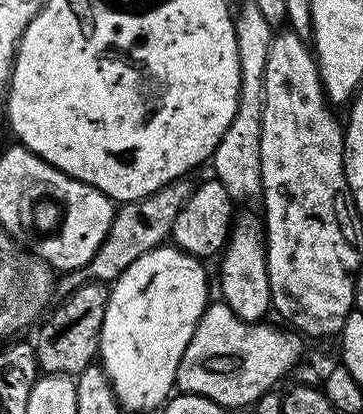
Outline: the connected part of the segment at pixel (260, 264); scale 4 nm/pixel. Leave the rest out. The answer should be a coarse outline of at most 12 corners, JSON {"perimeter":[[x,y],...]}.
{"perimeter":[[259,217],[233,225],[220,294],[244,322],[272,305]]}

